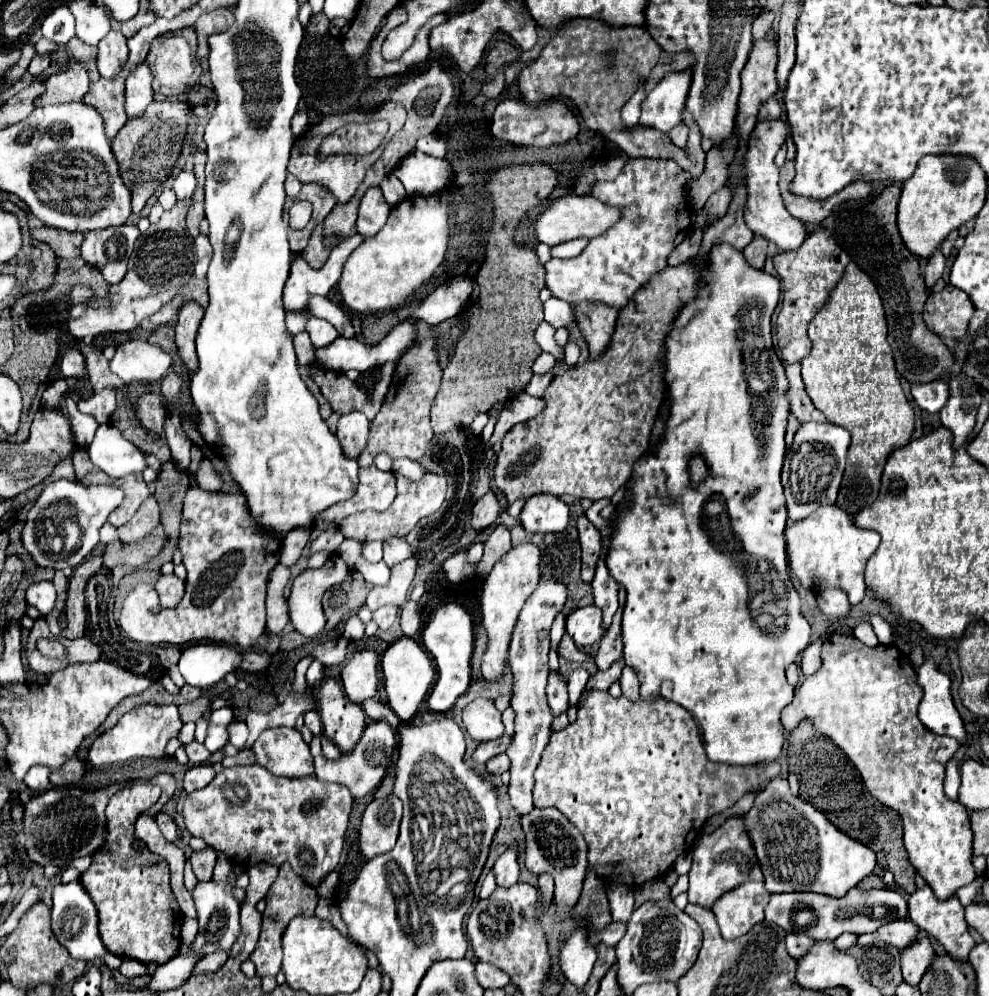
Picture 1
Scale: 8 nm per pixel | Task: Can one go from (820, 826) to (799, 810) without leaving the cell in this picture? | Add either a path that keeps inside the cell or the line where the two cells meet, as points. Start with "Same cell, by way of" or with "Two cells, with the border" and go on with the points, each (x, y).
Same cell, by way of (815, 820)

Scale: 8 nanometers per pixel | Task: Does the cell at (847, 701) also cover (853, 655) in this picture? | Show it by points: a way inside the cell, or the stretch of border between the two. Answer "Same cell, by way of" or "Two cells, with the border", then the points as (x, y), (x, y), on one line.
Same cell, by way of (849, 678)

